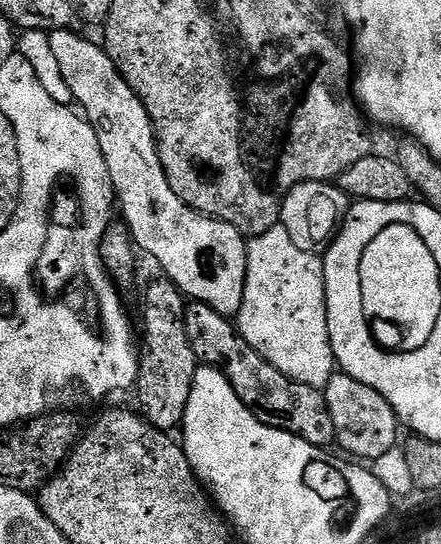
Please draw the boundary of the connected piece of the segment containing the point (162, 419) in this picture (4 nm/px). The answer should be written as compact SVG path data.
M168 278L160 279L145 292L145 345L139 348L136 407L151 426L174 430L182 427L199 361L185 329L186 297Z

